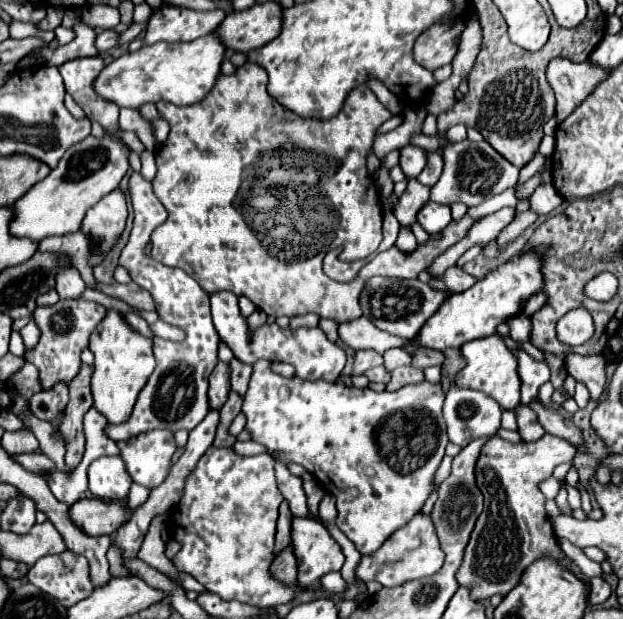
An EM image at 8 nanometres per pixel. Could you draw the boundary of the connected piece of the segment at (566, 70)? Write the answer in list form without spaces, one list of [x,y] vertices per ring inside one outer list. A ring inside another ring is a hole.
[[[565,57],[551,59],[547,67],[547,81],[557,97],[557,123],[563,123],[605,77],[605,69],[591,65],[589,60],[573,63]]]

